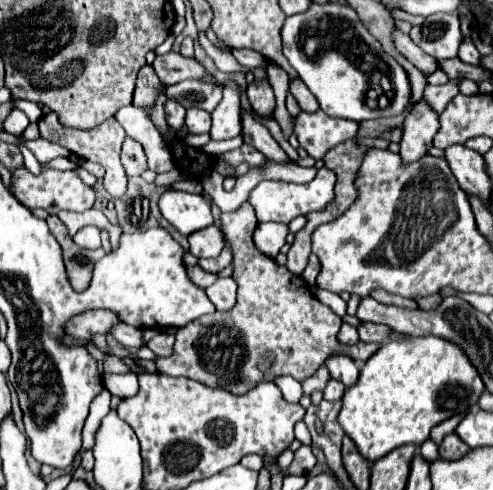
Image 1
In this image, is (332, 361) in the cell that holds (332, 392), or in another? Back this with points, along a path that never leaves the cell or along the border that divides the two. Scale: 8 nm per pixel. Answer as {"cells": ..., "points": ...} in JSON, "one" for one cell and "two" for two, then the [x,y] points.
{"cells":"two","points":[[330,377],[340,380],[346,387]]}

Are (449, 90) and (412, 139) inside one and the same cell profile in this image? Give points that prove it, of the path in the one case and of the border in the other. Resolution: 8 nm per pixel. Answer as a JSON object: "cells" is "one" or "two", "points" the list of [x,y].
{"cells":"two","points":[[423,97],[427,102],[429,102],[430,107],[433,107],[433,110],[436,110],[439,114]]}

